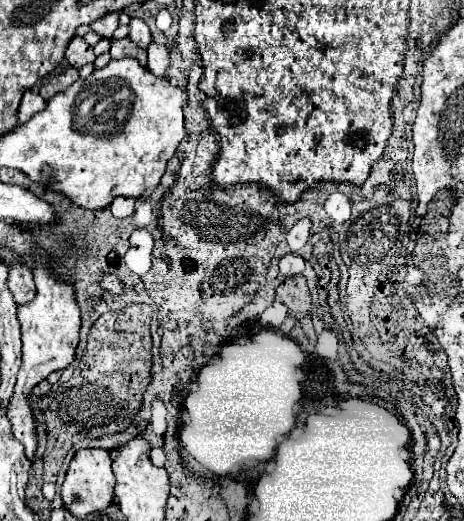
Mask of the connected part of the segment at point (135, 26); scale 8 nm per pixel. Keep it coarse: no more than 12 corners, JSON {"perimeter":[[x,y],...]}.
{"perimeter":[[132,18],[128,38],[140,48],[152,42],[150,28]]}

